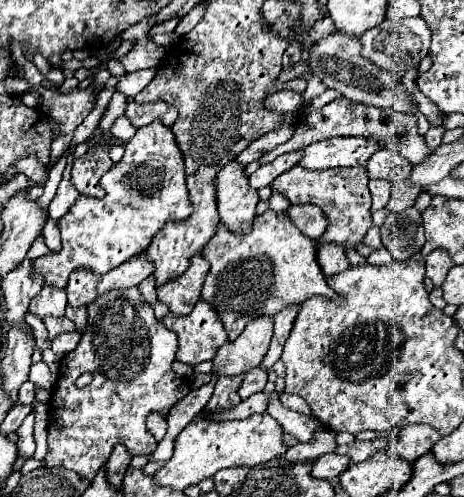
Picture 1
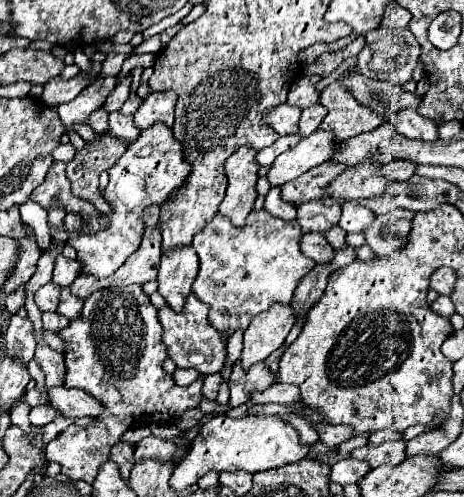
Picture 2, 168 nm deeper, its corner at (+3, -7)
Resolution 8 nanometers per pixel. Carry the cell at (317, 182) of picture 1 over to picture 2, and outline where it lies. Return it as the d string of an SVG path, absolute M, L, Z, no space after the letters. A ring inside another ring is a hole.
M326 161L310 171L306 171L304 175L300 175L298 179L282 185L282 197L294 205L312 201L312 199L320 199L326 197L324 189L346 169L344 163L336 163L336 161Z

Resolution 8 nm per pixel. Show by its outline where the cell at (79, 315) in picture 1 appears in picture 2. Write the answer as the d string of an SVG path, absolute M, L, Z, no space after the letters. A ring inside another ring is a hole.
M62 287L62 295L60 295L58 311L60 311L64 317L72 319L78 311L82 311L82 299L76 297L76 295L72 295L70 287Z

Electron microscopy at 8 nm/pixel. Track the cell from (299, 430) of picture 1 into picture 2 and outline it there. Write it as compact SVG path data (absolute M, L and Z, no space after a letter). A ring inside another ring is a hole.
M274 303L262 315L256 315L250 327L244 331L244 349L240 363L244 369L250 369L254 363L264 361L276 349L282 347L286 335L294 327L294 309L292 305Z

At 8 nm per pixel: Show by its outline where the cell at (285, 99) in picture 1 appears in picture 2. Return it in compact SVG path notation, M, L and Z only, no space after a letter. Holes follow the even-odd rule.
M302 77L290 87L286 103L296 105L300 109L306 109L310 105L316 105L318 101L320 101L320 91L316 89L314 83L310 83L310 77Z

